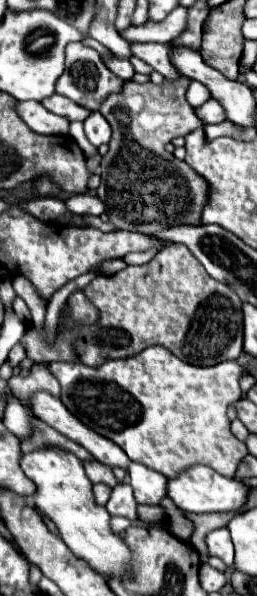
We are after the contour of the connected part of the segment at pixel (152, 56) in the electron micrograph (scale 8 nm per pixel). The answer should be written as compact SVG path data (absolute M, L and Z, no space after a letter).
M130 44L132 56L144 60L154 70L158 70L164 78L176 78L178 70L168 60L168 46L166 44Z

